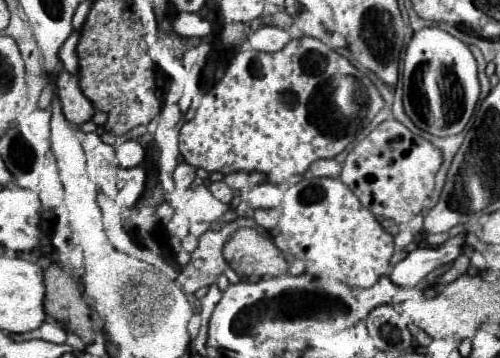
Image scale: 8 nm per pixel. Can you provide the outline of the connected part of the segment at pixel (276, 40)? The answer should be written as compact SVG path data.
M264 25L248 35L248 45L254 51L280 51L288 41L288 31L274 25Z

